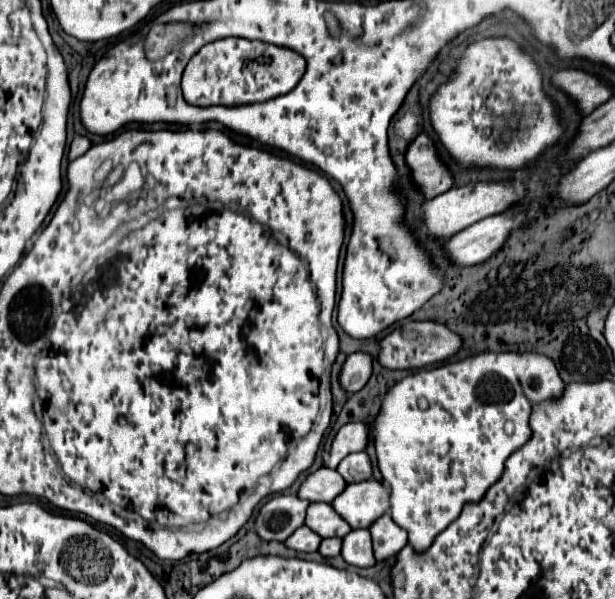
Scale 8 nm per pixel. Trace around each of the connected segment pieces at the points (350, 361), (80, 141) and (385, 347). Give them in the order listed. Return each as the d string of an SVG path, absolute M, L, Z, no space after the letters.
M352 353L348 355L346 363L340 369L338 383L346 393L356 393L366 385L370 373L372 373L372 357L366 353Z
M74 137L72 145L70 145L70 151L68 151L68 161L78 159L78 157L84 155L88 149L90 149L90 141L88 141L86 137Z
M408 321L402 327L394 329L380 341L378 349L378 363L386 369L422 369L426 365L434 365L438 361L448 359L462 347L458 335L440 323L434 321Z

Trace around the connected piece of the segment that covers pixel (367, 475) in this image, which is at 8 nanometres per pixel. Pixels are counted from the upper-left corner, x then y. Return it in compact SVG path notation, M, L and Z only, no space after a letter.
M352 453L340 461L336 467L346 483L358 483L372 479L372 465L366 453Z

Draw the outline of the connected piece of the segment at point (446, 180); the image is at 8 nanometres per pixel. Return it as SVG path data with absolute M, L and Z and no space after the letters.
M420 133L404 153L406 165L410 169L410 177L424 199L434 199L436 195L448 191L452 187L452 175L442 165L436 155L432 141Z

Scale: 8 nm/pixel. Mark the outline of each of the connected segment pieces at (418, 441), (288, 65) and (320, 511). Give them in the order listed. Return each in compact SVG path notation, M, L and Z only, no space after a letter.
M508 351L508 353L478 353L478 355L470 355L466 359L460 359L456 363L446 363L442 367L434 367L434 369L424 369L418 373L412 373L408 377L404 377L402 381L398 381L394 387L390 387L382 399L382 407L376 415L374 421L374 447L376 447L376 459L378 459L378 469L382 473L382 479L390 485L390 515L394 519L396 525L400 525L402 529L406 529L408 533L408 543L414 547L414 551L426 551L434 539L460 515L462 507L466 503L478 503L486 491L502 477L504 473L504 463L506 459L518 451L524 443L530 441L532 429L530 429L530 415L532 415L532 407L540 401L550 401L550 399L558 399L564 391L566 383L562 381L554 361L546 355L540 353L518 353L518 351Z
M224 37L204 45L188 63L182 77L182 93L186 103L196 107L238 107L246 103L260 103L286 95L304 75L306 61L292 49L250 41L242 37Z
M310 503L306 511L306 525L322 539L344 537L350 533L350 525L340 519L328 503Z

